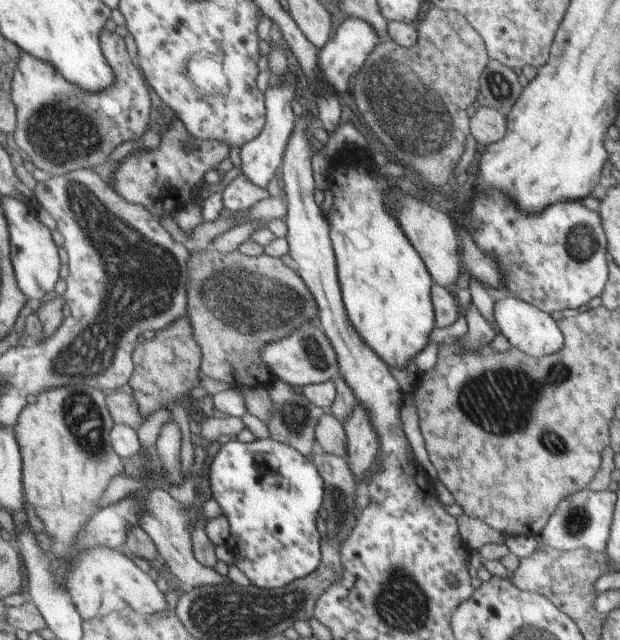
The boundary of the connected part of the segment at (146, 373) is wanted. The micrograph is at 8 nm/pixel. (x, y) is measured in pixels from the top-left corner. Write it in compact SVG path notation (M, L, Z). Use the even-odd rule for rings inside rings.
M187 314L160 328L151 338L137 345L134 352L135 370L127 389L134 396L144 420L153 410L160 410L163 404L181 398L181 394L187 393L189 388L198 386L197 366L200 366L200 359L199 346L191 335Z

